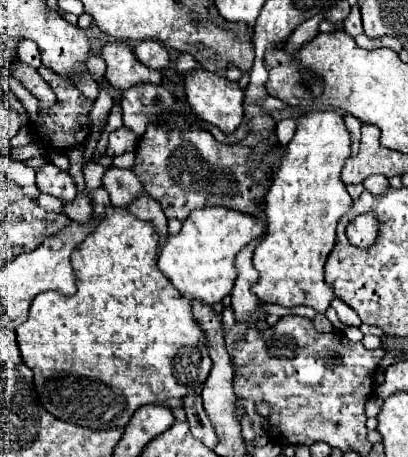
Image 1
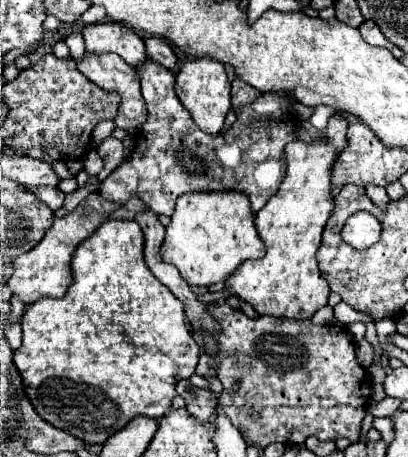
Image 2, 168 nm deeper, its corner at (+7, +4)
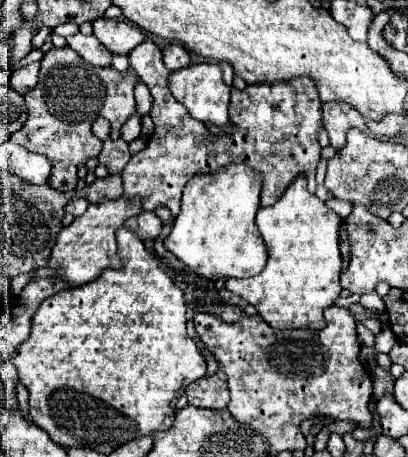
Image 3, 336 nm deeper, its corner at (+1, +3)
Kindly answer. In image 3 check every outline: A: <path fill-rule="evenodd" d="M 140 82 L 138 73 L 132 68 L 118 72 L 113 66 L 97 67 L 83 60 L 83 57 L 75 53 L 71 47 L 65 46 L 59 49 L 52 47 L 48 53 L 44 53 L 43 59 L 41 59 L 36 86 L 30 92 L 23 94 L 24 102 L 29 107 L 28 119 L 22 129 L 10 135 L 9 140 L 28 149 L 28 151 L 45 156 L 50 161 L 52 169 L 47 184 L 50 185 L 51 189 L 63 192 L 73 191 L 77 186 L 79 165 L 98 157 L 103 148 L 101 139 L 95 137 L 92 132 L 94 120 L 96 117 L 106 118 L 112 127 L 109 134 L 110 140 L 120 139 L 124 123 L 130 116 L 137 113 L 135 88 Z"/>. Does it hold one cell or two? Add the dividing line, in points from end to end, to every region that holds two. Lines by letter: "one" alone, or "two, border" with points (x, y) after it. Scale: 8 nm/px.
A: one

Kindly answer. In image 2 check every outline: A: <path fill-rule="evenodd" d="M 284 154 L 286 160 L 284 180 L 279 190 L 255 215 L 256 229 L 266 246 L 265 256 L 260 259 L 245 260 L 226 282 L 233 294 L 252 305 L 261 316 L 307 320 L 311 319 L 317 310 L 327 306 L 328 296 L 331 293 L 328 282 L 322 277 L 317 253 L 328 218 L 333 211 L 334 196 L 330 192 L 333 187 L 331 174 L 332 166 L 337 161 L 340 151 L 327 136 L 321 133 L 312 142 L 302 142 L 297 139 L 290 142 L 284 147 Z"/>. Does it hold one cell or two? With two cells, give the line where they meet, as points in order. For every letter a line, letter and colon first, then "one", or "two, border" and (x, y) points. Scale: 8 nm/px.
A: one

